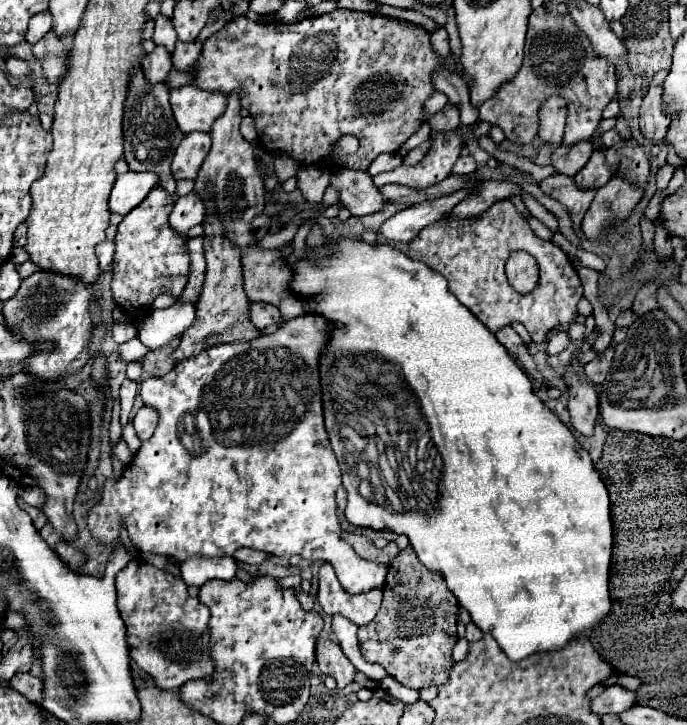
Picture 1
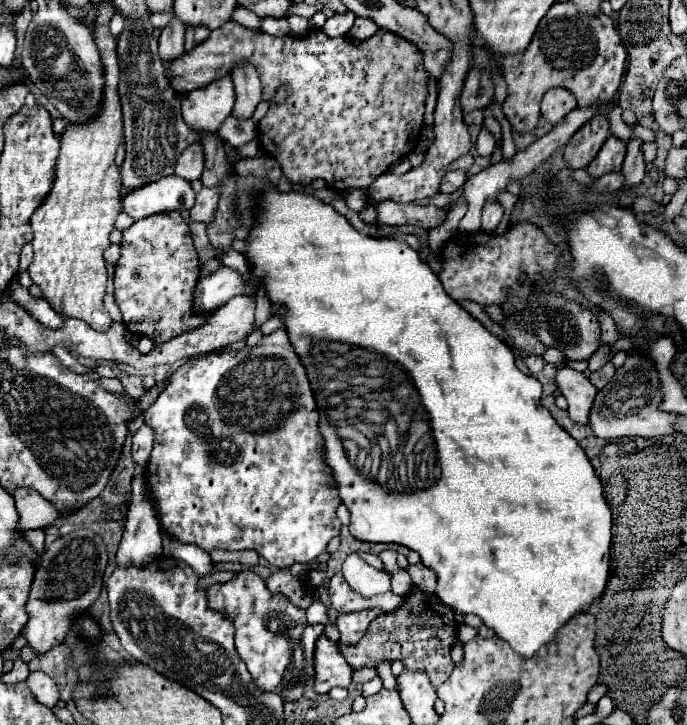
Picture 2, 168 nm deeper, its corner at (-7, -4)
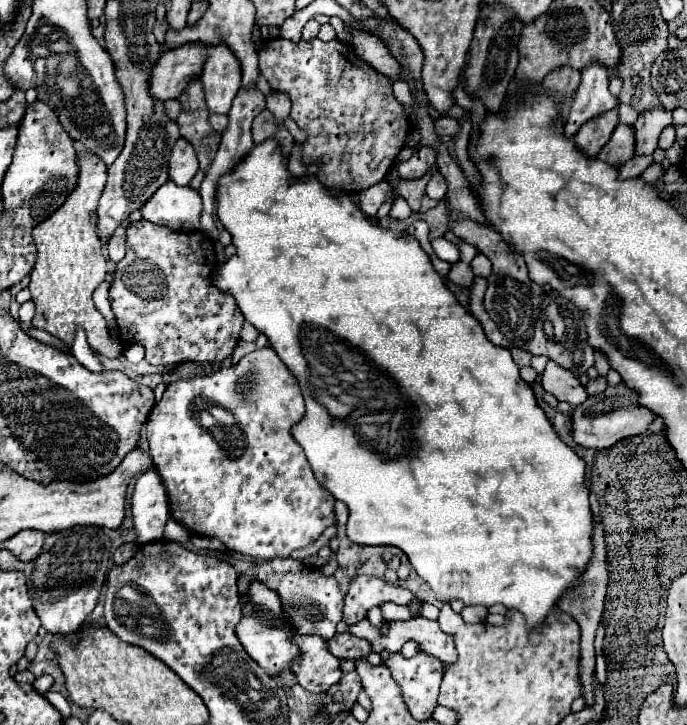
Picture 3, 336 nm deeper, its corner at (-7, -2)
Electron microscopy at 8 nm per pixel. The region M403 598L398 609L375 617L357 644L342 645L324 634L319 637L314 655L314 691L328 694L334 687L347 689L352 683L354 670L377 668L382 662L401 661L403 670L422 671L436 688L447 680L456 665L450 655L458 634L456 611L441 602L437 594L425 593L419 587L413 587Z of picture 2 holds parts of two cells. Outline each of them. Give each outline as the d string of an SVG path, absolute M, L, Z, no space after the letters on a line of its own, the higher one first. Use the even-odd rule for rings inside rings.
M413 587L403 598L398 609L378 615L371 621L359 643L338 643L339 648L354 670L377 668L382 662L392 664L401 661L403 670L426 673L431 685L437 688L447 680L456 665L450 655L458 634L456 611L441 602L437 594L425 593L419 587Z
M324 634L315 647L314 691L328 694L334 687L349 688L354 669L347 663L338 642L331 641Z

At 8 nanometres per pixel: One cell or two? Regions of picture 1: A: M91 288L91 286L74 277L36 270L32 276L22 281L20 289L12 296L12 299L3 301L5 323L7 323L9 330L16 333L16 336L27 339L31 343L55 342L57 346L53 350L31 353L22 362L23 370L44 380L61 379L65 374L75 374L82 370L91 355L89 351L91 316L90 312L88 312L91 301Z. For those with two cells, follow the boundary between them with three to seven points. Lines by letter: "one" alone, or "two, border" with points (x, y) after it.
A: one

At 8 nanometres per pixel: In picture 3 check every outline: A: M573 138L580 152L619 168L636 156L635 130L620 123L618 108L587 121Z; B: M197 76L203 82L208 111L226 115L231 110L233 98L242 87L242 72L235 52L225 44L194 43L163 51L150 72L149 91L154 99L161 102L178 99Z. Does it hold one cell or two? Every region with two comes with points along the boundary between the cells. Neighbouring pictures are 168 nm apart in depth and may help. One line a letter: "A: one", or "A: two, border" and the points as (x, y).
A: two, border (619, 121), (608, 139), (596, 157)
B: two, border (206, 44), (206, 58), (203, 61), (200, 75)

